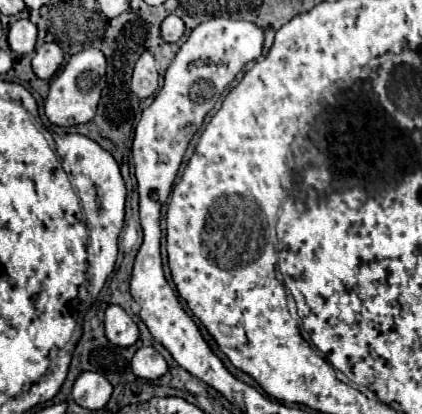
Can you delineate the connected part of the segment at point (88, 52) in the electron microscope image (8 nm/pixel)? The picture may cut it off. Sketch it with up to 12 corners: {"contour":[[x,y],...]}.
{"contour":[[75,53],[49,87],[47,119],[73,127],[95,117],[105,55]]}

